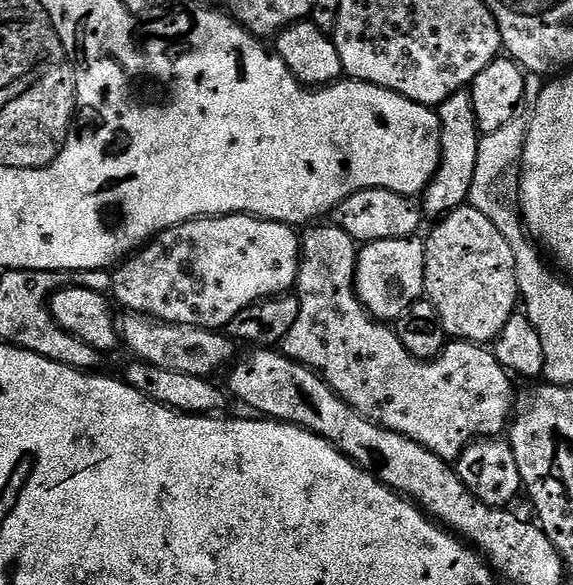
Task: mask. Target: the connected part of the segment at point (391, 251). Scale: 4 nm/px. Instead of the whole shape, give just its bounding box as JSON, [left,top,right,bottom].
[356,240,424,322]

